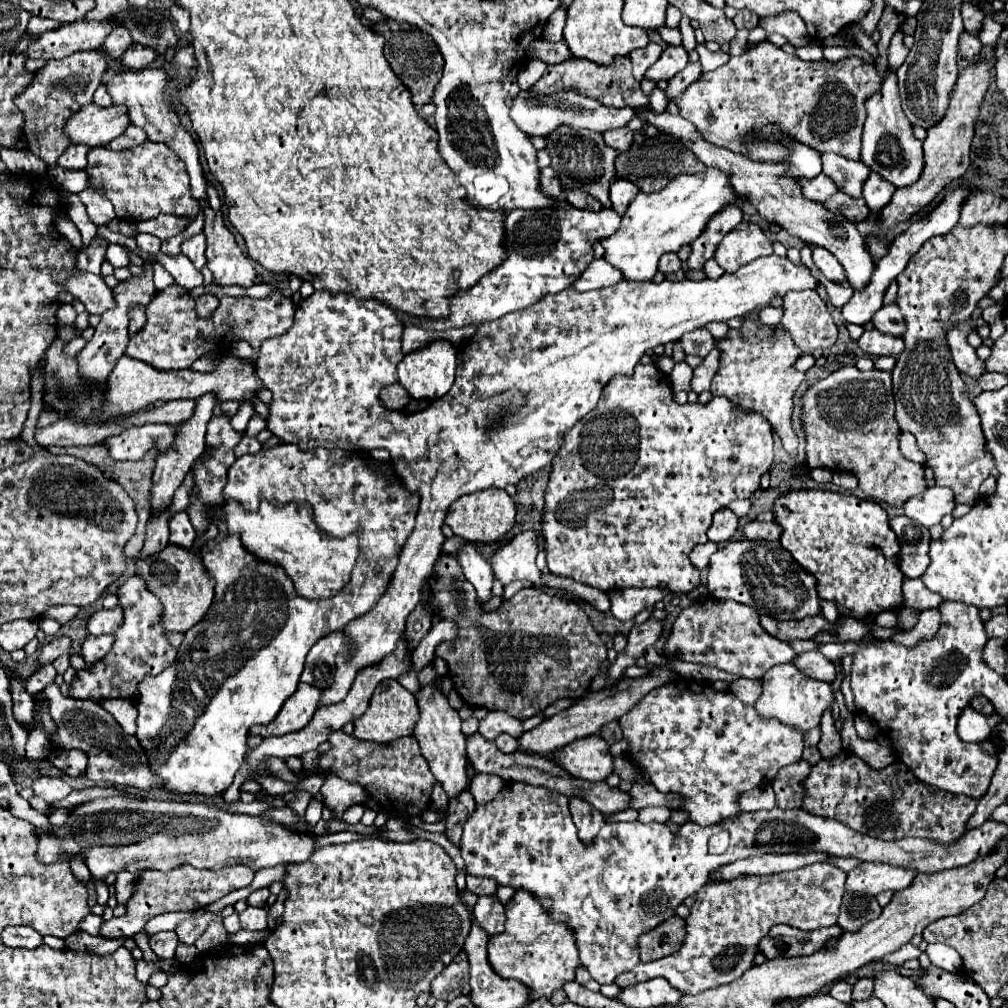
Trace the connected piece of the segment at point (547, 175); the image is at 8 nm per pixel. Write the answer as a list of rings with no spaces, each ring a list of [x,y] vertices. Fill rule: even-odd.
[[[543,168],[541,170],[541,188],[547,196],[553,198],[563,198],[563,188],[561,188],[561,180],[557,180],[557,174],[553,172],[553,168]]]

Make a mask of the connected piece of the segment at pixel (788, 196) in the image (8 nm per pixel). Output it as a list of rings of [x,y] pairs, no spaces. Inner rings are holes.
[[[645,108],[645,114],[647,114],[647,124],[655,126],[659,132],[667,132],[673,138],[681,140],[685,144],[685,148],[689,148],[705,166],[715,166],[715,168],[721,168],[723,172],[729,172],[731,182],[737,188],[737,192],[741,196],[745,196],[745,200],[751,202],[769,224],[781,226],[783,230],[787,230],[789,234],[801,238],[803,242],[807,242],[811,246],[827,248],[841,262],[841,266],[847,272],[847,280],[855,290],[863,288],[869,282],[871,272],[873,272],[873,262],[871,262],[869,252],[865,252],[865,248],[863,248],[863,240],[861,240],[855,224],[849,224],[841,216],[835,216],[833,212],[825,210],[823,204],[803,198],[801,188],[797,186],[797,180],[785,176],[787,164],[755,162],[747,156],[739,156],[725,148],[717,148],[717,146],[705,142],[699,136],[697,128],[693,128],[693,124],[689,124],[689,120],[685,120],[683,116],[673,116],[667,110],[661,114],[655,114],[651,108]]]

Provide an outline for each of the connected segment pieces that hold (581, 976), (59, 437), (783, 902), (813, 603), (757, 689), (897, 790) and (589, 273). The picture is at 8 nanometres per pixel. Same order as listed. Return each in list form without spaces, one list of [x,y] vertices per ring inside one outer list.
[[[579,966],[579,968],[577,968],[577,972],[575,972],[575,980],[577,980],[579,984],[583,984],[585,988],[593,990],[593,992],[597,992],[597,990],[599,990],[599,984],[589,976],[589,972],[585,972],[585,968],[583,968],[583,966]]]
[[[67,418],[57,420],[57,424],[51,424],[47,428],[39,428],[35,432],[35,442],[43,448],[49,446],[93,446],[99,444],[103,438],[113,436],[121,432],[121,424],[109,424],[109,426],[77,426],[69,422]]]
[[[809,864],[809,866],[793,870],[793,872],[779,872],[779,874],[769,874],[769,876],[741,876],[741,878],[731,880],[731,882],[705,884],[697,892],[697,900],[691,906],[691,914],[687,918],[689,920],[689,924],[687,924],[689,934],[687,934],[687,940],[681,946],[681,950],[671,954],[671,956],[665,956],[657,962],[637,964],[633,970],[617,976],[615,984],[619,988],[625,988],[625,986],[631,986],[637,982],[645,982],[649,978],[665,978],[673,988],[677,988],[683,994],[699,994],[699,992],[705,992],[709,988],[729,984],[753,966],[753,958],[757,954],[759,940],[775,924],[787,924],[787,926],[793,926],[793,928],[799,928],[805,932],[837,924],[841,898],[845,894],[845,876],[847,874],[835,866]]]
[[[731,540],[711,556],[707,590],[717,600],[737,600],[777,620],[801,620],[819,614],[817,582],[779,542]]]
[[[741,678],[741,680],[733,682],[729,690],[731,690],[731,694],[737,696],[741,702],[745,702],[745,704],[755,704],[757,698],[761,696],[761,682],[743,682],[743,678]]]
[[[845,750],[833,758],[819,760],[805,780],[805,788],[807,798],[803,808],[807,812],[839,820],[855,832],[881,840],[919,836],[949,844],[965,834],[967,820],[977,808],[977,800],[973,798],[937,792],[927,784],[921,784],[921,780],[917,780],[901,762],[893,762],[883,770],[873,770],[861,758],[855,758]]]
[[[593,260],[589,268],[583,272],[583,276],[573,284],[575,290],[595,290],[603,286],[613,286],[617,282],[627,280],[623,272],[615,266],[611,266],[607,260]]]

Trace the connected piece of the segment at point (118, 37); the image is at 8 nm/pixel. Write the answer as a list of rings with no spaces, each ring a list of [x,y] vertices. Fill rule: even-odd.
[[[115,28],[107,36],[107,40],[103,44],[103,52],[113,56],[113,58],[119,58],[125,52],[125,48],[129,48],[129,44],[133,44],[133,38],[129,36],[129,30],[127,28]]]

